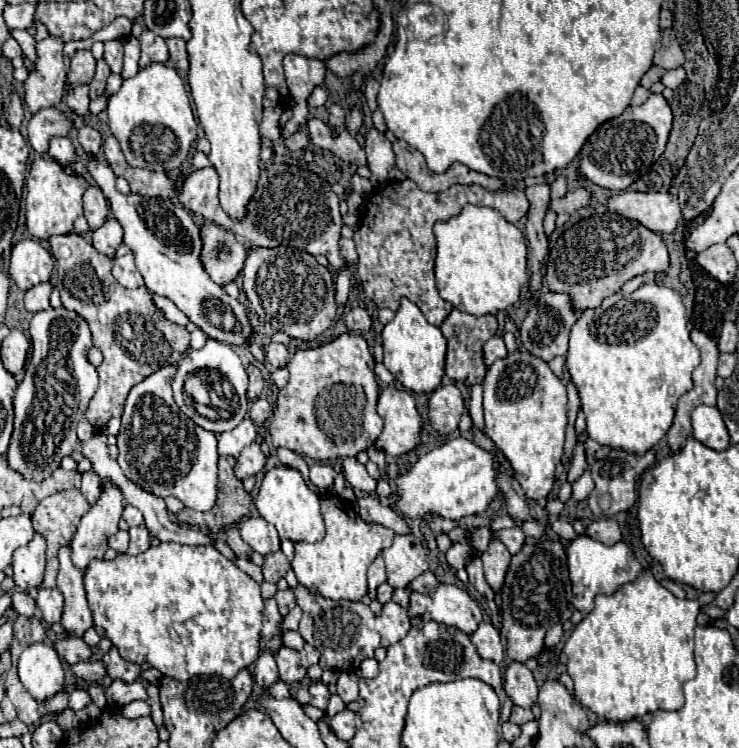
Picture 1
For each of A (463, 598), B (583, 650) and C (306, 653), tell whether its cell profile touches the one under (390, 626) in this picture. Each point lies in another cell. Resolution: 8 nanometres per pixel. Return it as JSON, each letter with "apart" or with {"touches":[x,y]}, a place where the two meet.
{"A":{"touches":[408,616]},"B":"apart","C":{"touches":[316,650]}}

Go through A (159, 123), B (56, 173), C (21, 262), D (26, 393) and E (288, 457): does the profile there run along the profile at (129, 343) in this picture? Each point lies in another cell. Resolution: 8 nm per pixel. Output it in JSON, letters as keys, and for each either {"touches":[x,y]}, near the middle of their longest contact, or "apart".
{"A":"apart","B":{"touches":[60,234]},"C":{"touches":[54,263]},"D":{"touches":[87,405]},"E":"apart"}

